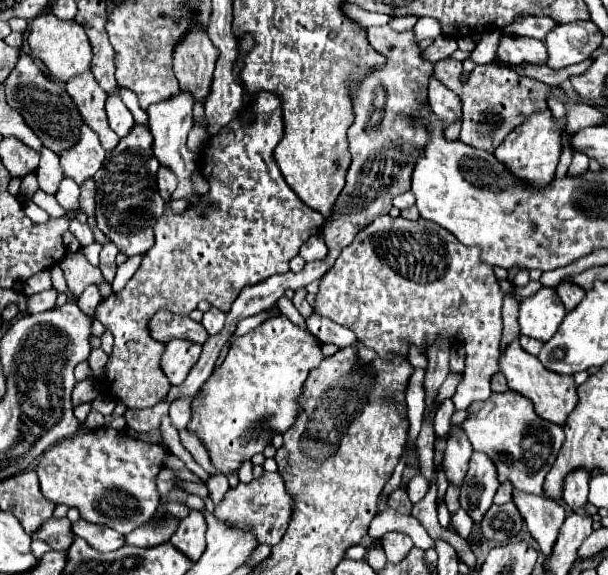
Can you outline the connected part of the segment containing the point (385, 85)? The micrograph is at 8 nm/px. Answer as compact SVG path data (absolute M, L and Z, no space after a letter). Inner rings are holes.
M379 26L379 28L367 28L367 38L369 44L387 56L387 66L383 70L375 70L371 76L367 76L357 90L353 90L353 102L355 102L355 122L349 128L349 150L353 156L353 162L347 170L347 184L343 192L339 194L335 206L333 206L333 216L331 222L323 226L323 236L325 244L329 248L329 254L319 260L319 262L309 262L301 272L287 272L287 274L275 274L255 286L247 286L241 290L237 300L233 302L231 310L227 312L227 322L225 328L211 336L203 344L203 352L199 362L191 368L187 380L181 386L171 386L167 398L163 402L157 402L151 408L141 408L141 410L127 410L125 420L127 426L139 432L151 432L161 428L161 420L169 412L169 406L175 398L191 396L199 392L199 386L209 378L211 370L215 368L215 362L219 358L221 348L229 340L229 336L235 332L237 324L253 314L259 314L263 310L269 310L271 306L277 304L277 300L285 294L285 290L299 290L305 288L307 284L315 282L321 278L339 258L341 250L351 244L355 234L371 224L377 216L389 214L391 210L391 200L393 196L407 192L411 188L411 172L417 162L417 156L421 154L421 148L427 144L427 124L429 124L429 114L419 110L419 102L427 100L427 80L433 74L433 64L425 62L419 56L417 42L413 38L413 32L395 32L389 26ZM411 116L417 116L419 120L411 124Z

